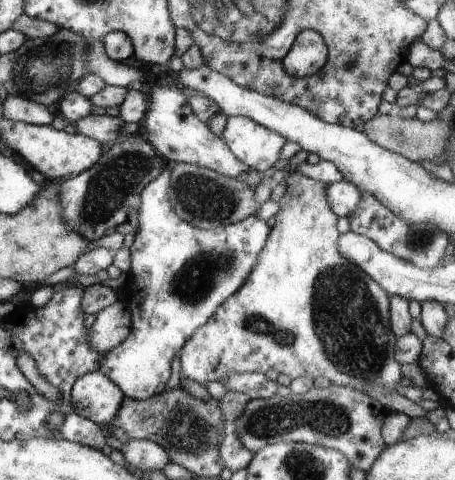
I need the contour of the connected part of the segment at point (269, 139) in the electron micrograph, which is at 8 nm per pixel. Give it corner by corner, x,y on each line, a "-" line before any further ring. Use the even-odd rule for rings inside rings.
246,117
228,118
221,137
236,159
262,173
272,170
287,141

